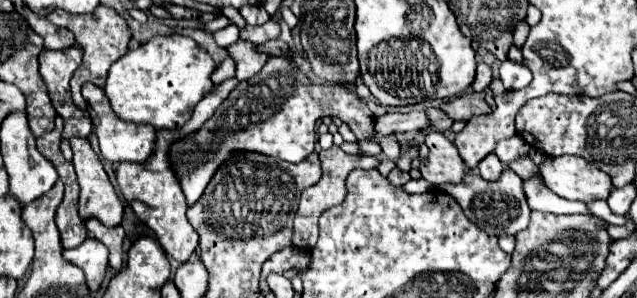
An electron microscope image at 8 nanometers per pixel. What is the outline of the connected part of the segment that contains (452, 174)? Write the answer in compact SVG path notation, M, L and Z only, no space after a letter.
M431 131L425 137L425 145L429 147L429 155L419 165L423 179L427 179L433 185L461 183L461 179L469 171L461 163L457 147L453 147L453 143L443 133L437 133L437 131Z

